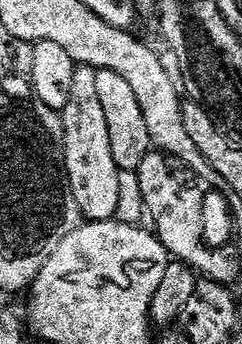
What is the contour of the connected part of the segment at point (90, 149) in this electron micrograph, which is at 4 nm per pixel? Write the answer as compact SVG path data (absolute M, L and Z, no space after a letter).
M77 67L70 102L62 110L64 122L64 169L68 172L68 188L78 202L85 221L110 220L118 210L118 178L120 167L110 154L110 130L106 130L106 114L98 99L97 69Z

